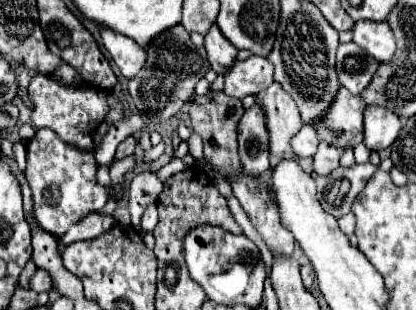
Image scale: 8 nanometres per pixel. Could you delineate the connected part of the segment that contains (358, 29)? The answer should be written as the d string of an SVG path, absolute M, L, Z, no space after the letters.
M357 21L351 29L353 41L377 61L389 61L395 53L395 39L385 21Z

